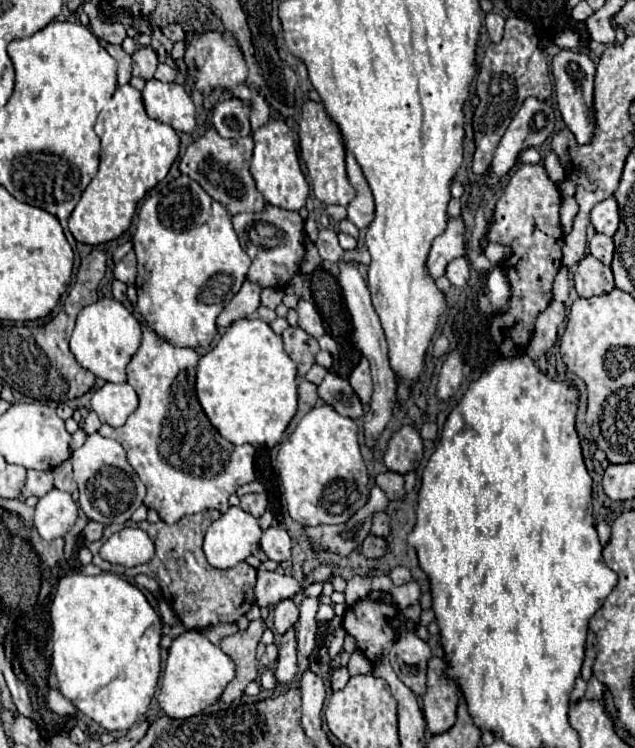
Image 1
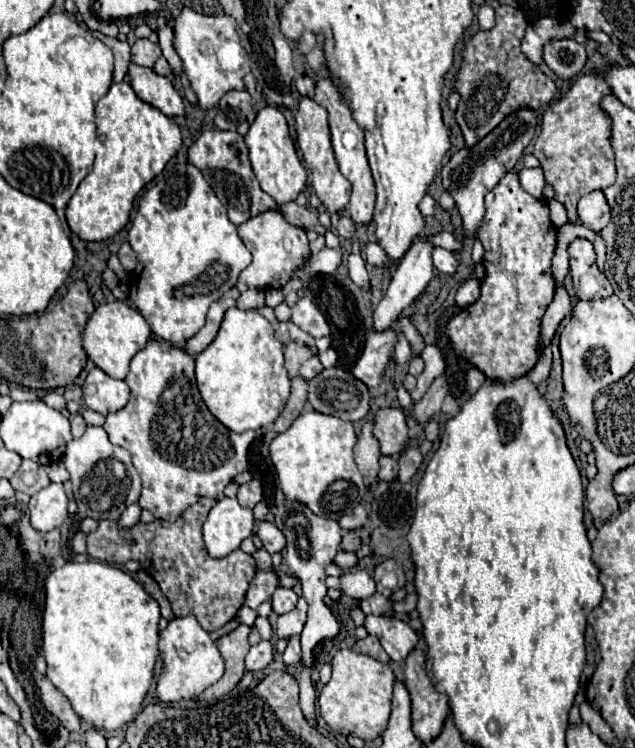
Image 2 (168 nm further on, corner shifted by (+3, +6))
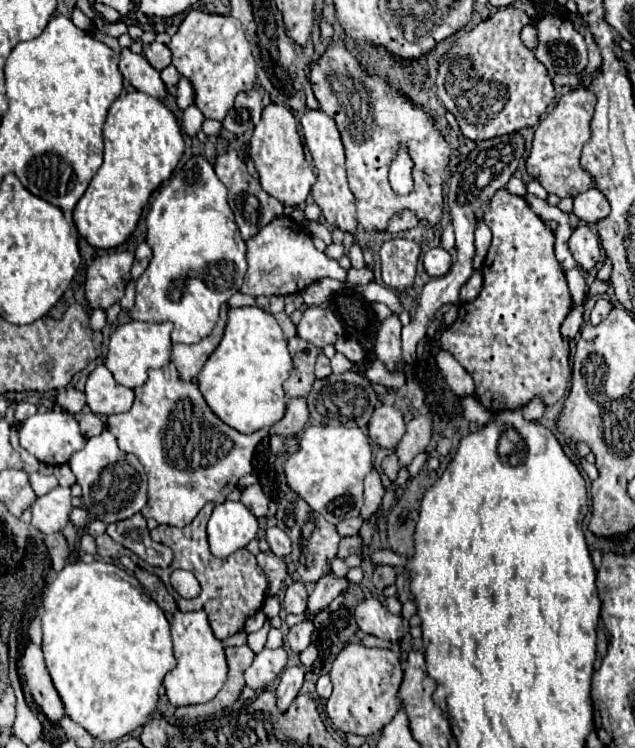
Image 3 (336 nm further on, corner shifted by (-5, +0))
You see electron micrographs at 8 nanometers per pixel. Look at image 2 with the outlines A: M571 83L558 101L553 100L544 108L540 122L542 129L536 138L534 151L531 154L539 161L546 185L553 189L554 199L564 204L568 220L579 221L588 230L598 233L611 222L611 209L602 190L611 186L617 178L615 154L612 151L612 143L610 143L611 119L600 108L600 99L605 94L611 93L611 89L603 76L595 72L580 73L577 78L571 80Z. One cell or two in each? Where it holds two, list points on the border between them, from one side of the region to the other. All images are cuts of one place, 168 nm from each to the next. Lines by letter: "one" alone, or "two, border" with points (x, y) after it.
A: two, border (601, 191), (599, 189), (592, 189), (577, 202), (577, 220)

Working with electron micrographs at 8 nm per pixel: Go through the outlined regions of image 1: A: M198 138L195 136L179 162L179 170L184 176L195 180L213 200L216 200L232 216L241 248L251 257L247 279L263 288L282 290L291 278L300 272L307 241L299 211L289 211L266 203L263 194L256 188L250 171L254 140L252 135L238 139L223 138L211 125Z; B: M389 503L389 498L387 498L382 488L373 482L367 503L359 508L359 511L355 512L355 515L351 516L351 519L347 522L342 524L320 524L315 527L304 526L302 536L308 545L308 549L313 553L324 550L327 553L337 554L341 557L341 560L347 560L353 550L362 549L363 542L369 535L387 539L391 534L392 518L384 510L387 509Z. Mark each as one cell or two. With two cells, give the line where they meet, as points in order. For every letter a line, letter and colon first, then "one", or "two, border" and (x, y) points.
A: two, border (266, 203), (261, 210), (242, 211), (232, 216)
B: two, border (383, 511), (378, 511), (373, 516), (370, 527), (371, 534)

